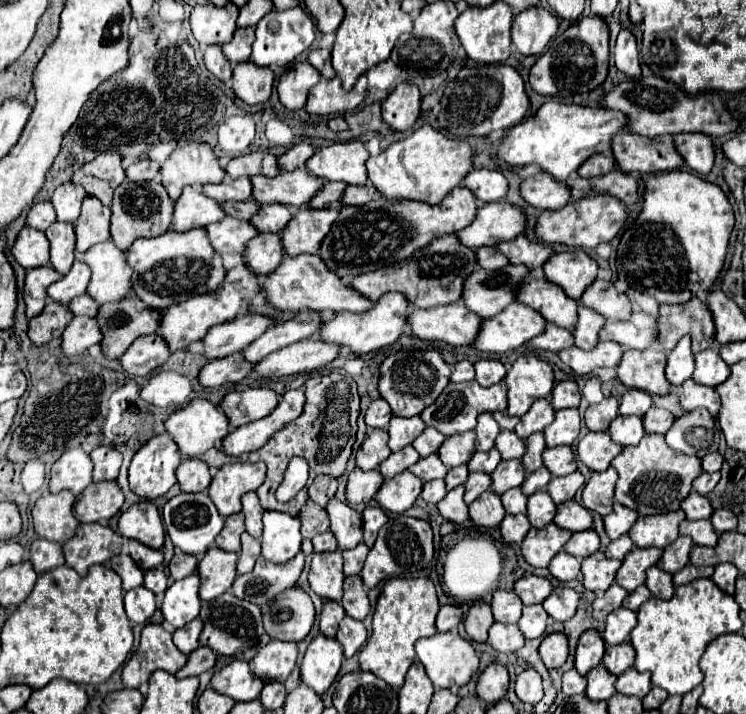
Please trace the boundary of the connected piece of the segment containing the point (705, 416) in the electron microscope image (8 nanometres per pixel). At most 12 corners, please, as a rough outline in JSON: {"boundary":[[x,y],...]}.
{"boundary":[[692,410],[666,432],[672,450],[704,458],[718,450],[720,428]]}

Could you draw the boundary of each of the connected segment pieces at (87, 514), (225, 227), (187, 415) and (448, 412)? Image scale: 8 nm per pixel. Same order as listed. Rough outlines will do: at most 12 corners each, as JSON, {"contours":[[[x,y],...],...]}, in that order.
{"contours":[[[118,482],[90,484],[78,498],[78,522],[108,522],[124,502]],[[232,216],[208,224],[216,254],[242,254],[258,234]],[[194,398],[166,420],[182,456],[228,434],[226,414]],[[450,382],[420,416],[444,436],[506,410],[506,384]]]}

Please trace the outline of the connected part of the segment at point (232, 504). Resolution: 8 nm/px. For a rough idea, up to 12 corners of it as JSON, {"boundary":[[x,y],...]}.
{"boundary":[[264,462],[224,464],[210,498],[224,518],[266,478]]}

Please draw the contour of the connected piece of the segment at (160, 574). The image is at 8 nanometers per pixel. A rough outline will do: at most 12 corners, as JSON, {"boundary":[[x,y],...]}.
{"boundary":[[146,570],[144,586],[154,594],[166,592],[164,570]]}

